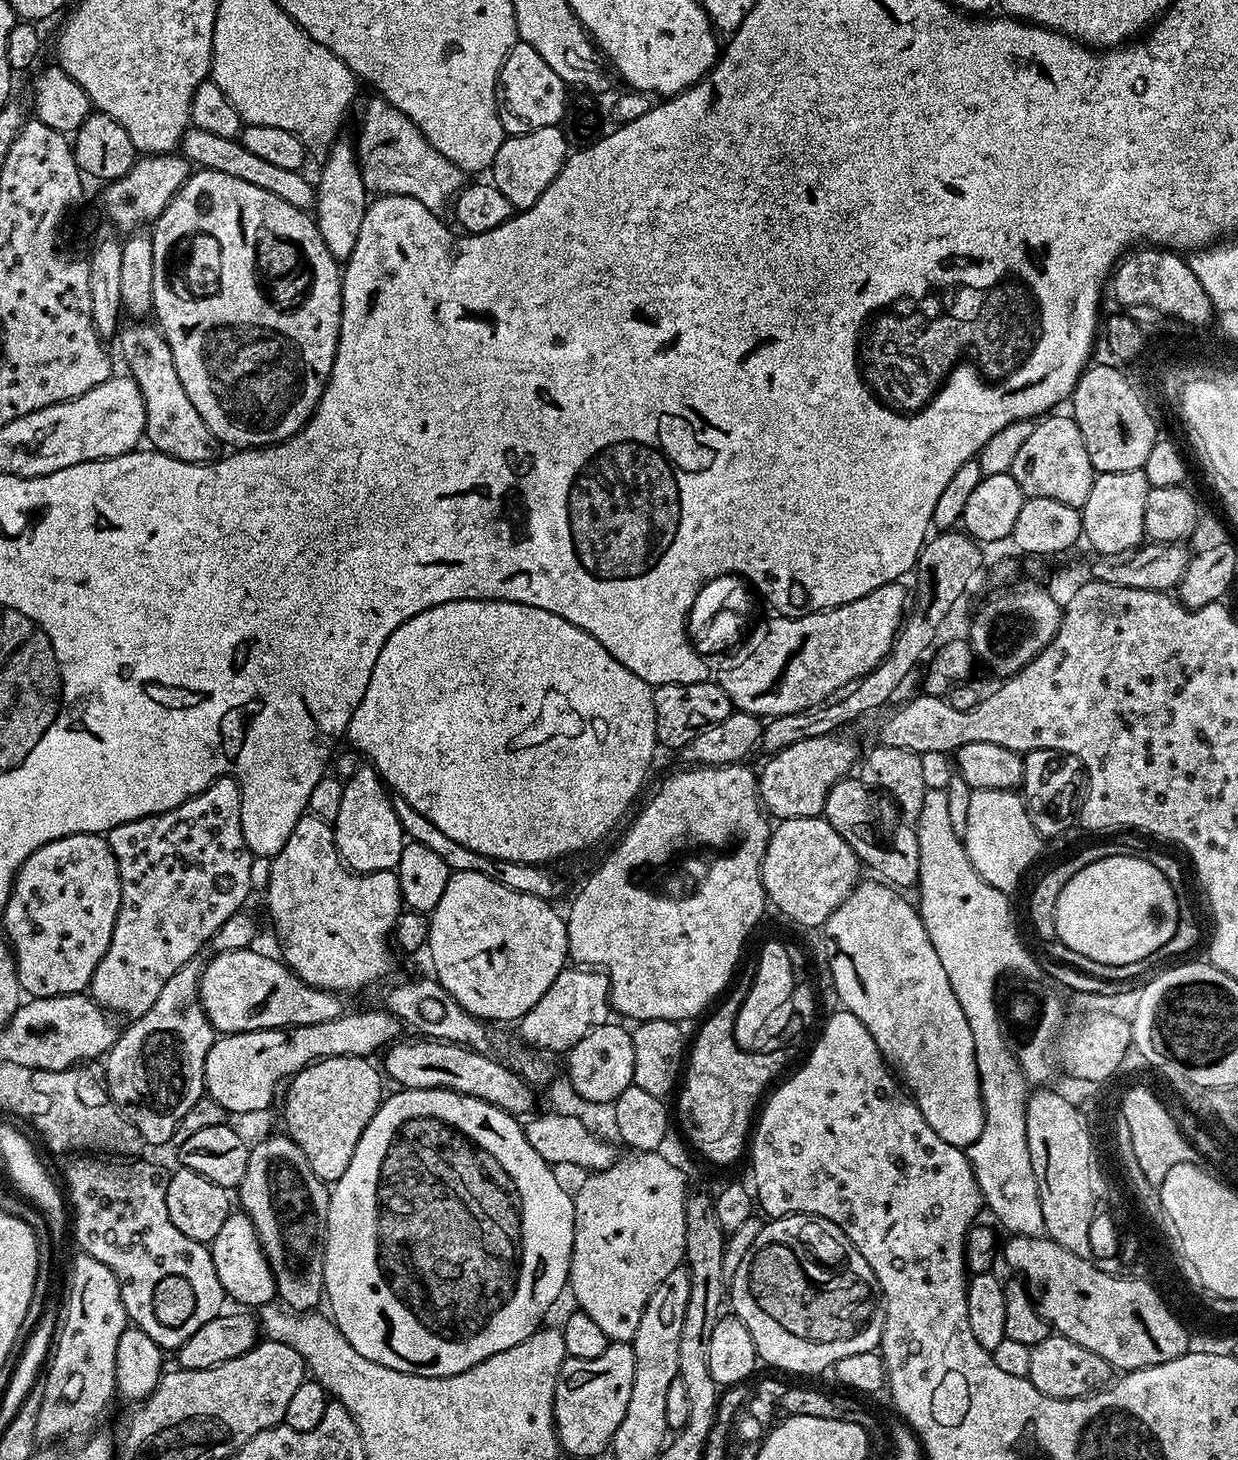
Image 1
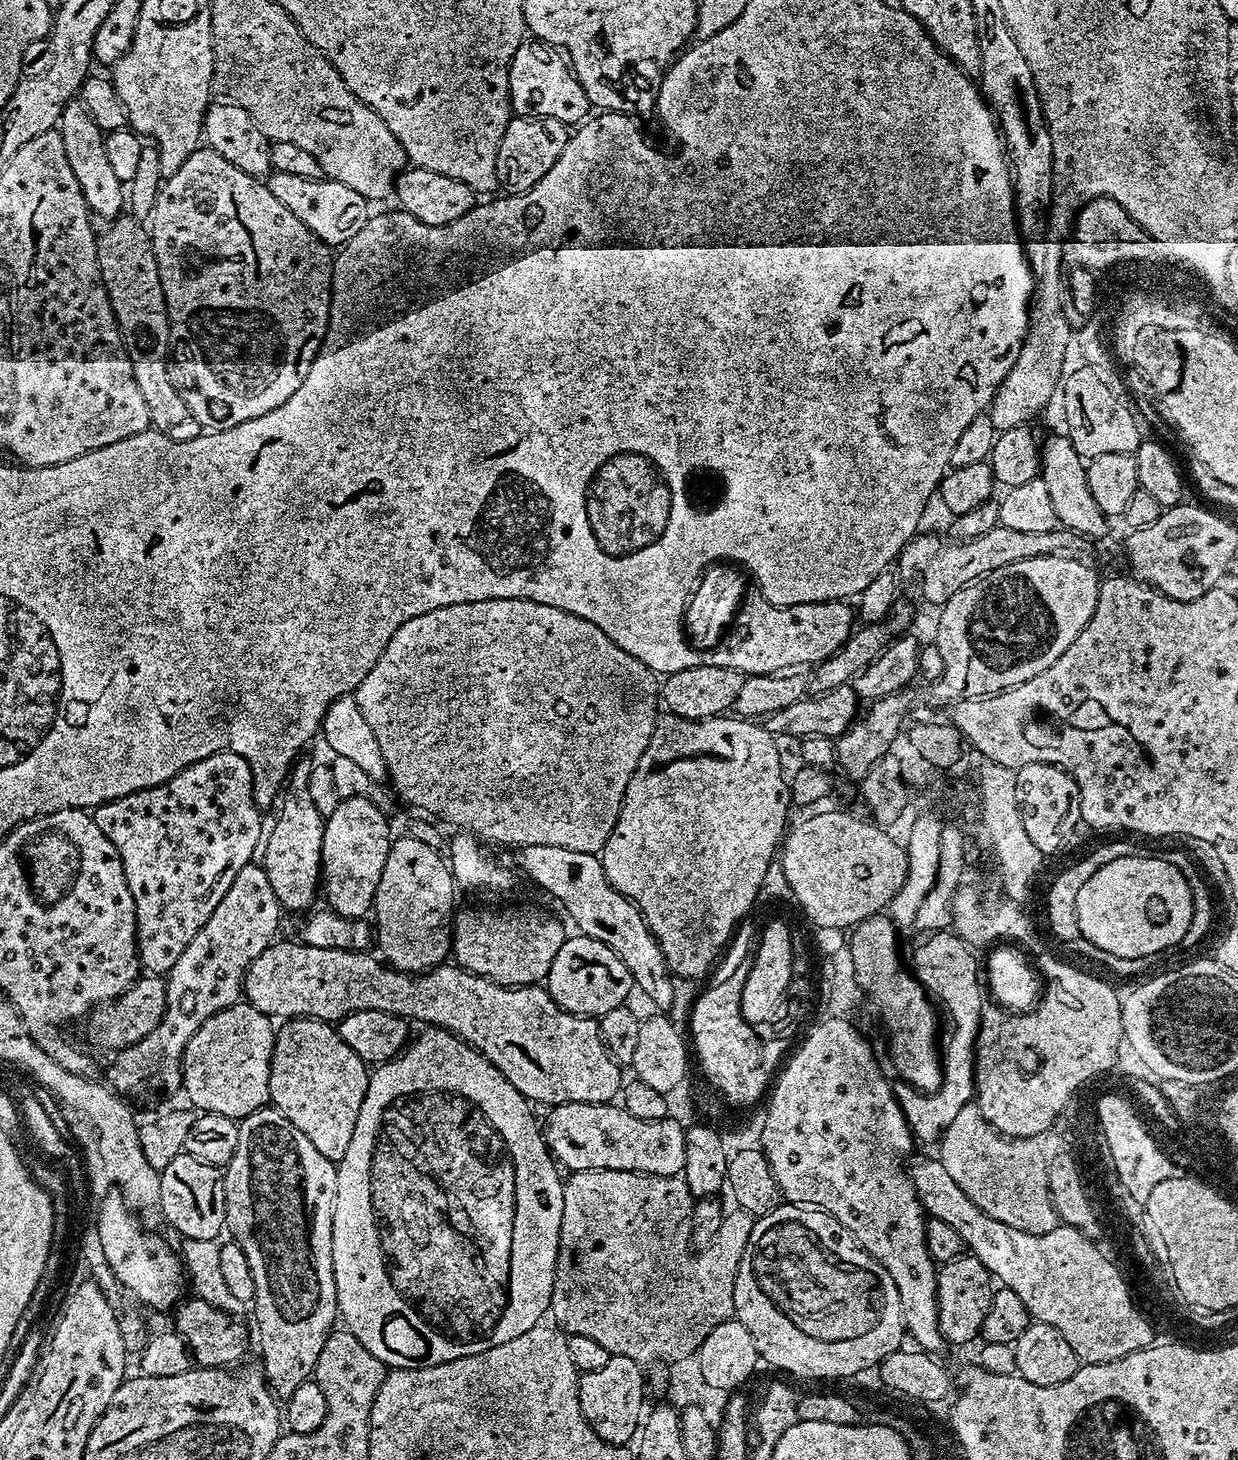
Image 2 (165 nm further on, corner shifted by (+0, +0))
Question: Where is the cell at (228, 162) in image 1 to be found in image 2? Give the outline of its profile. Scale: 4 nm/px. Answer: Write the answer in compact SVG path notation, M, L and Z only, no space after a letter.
M273 171L266 183L270 194L274 194L274 198L278 198L278 202L282 202L282 206L286 206L286 210L290 210L290 214L294 214L294 218L298 218L298 222L309 228L325 246L343 246L350 242L350 238L354 238L354 234L358 234L358 230L362 230L362 226L366 226L370 215L370 201L362 198L358 190L342 186L342 182L327 178L310 180L298 178L296 174Z

